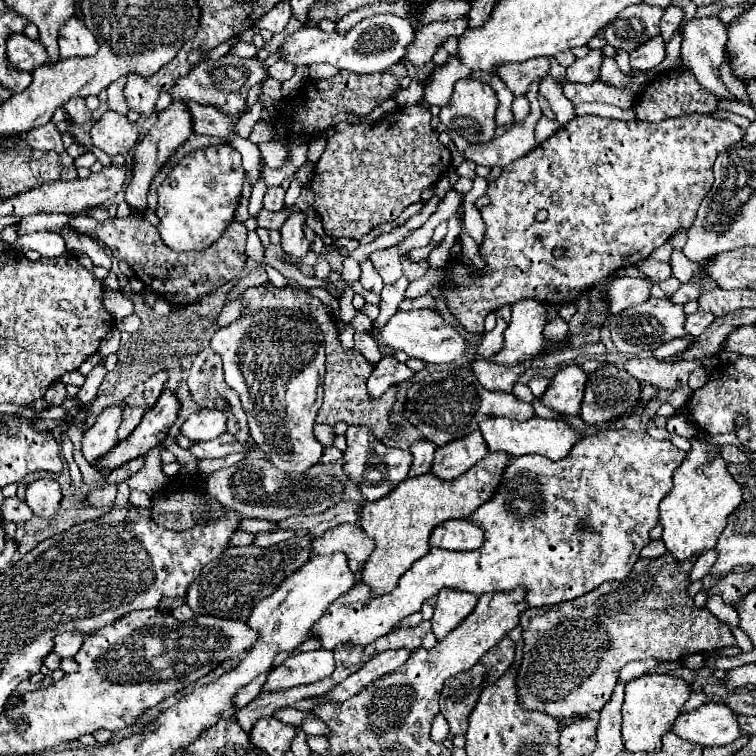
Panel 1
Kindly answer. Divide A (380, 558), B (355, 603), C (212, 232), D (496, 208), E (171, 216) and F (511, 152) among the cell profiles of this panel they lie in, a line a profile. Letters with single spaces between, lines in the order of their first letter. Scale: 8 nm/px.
A
B
C E
D
F

